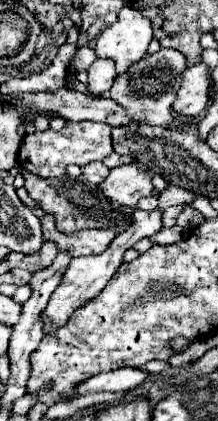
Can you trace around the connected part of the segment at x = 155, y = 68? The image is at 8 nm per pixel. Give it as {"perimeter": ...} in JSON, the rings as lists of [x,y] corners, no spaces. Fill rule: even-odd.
{"perimeter":[[[158,50],[148,58],[144,56],[138,64],[132,64],[124,74],[116,76],[114,100],[124,110],[130,110],[130,120],[170,128],[174,122],[170,104],[172,98],[176,98],[176,86],[180,86],[184,70],[184,54],[180,54],[178,50]]]}

